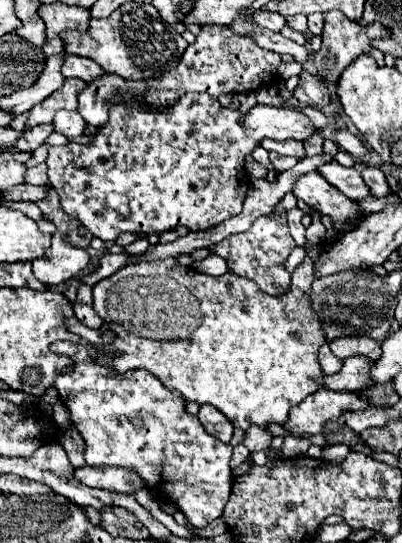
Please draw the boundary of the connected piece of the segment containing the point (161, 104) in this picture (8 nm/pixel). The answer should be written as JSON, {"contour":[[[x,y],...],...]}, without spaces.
{"contour":[[[207,26],[201,28],[197,42],[191,44],[181,56],[179,66],[173,72],[167,72],[159,78],[149,78],[143,82],[127,82],[115,74],[103,74],[99,80],[87,84],[83,92],[79,92],[77,112],[91,126],[101,126],[107,122],[107,112],[113,104],[119,102],[143,102],[155,108],[169,108],[175,100],[185,92],[207,92],[215,98],[221,94],[241,94],[249,90],[261,88],[267,80],[275,78],[281,56],[269,50],[259,48],[251,38],[233,34],[227,26]]]}

